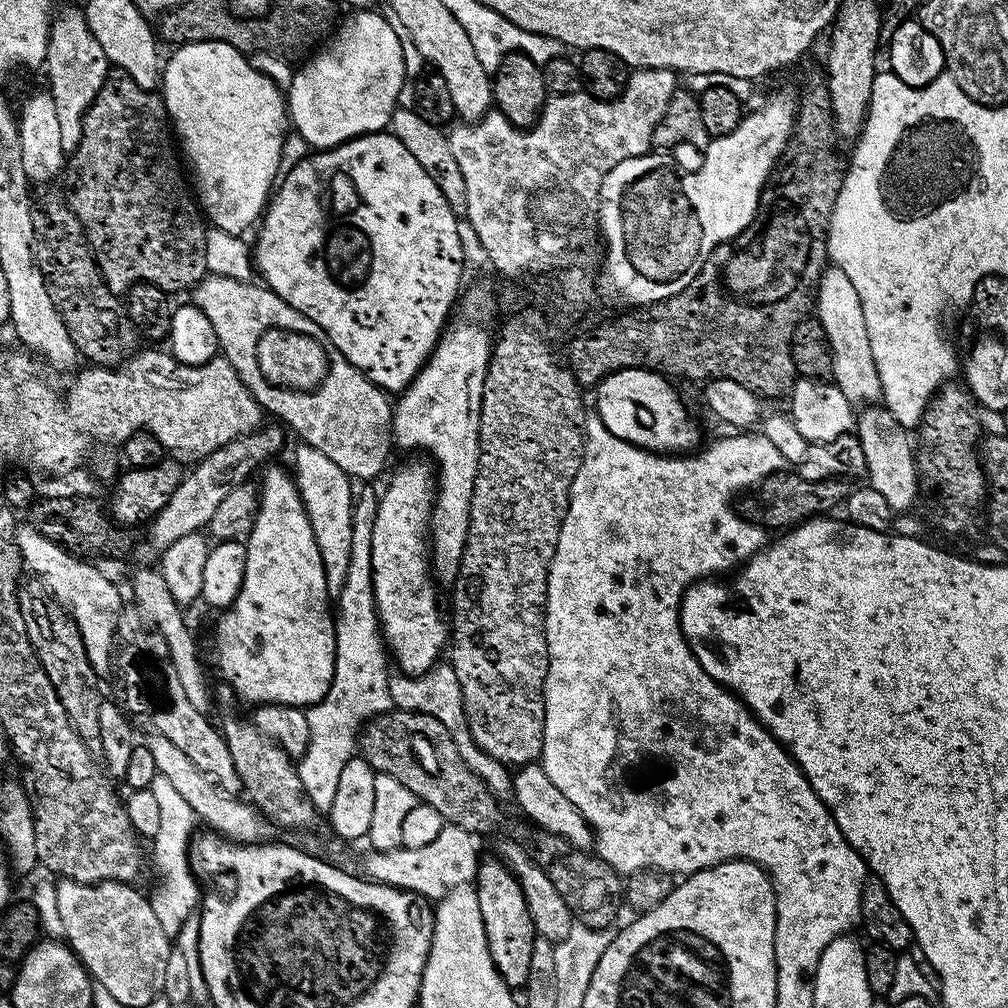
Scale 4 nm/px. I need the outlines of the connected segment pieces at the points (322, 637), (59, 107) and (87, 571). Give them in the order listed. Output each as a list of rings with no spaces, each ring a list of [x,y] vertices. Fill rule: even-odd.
[[[280,468],[263,469],[264,477],[258,483],[258,507],[252,522],[252,527],[246,537],[246,566],[240,593],[234,598],[234,602],[219,613],[220,621],[216,624],[216,668],[220,676],[236,691],[240,700],[245,700],[251,706],[262,704],[289,704],[292,708],[304,708],[319,702],[330,689],[331,678],[334,676],[335,666],[335,622],[333,620],[334,608],[330,603],[328,587],[326,586],[326,574],[322,570],[322,554],[318,554],[318,542],[314,542],[314,534],[310,530],[308,515],[304,504],[300,501],[300,491],[296,488],[295,479],[288,476]]]
[[[83,7],[64,8],[55,13],[49,30],[49,46],[43,67],[48,68],[47,91],[54,98],[54,114],[58,114],[58,127],[62,137],[62,150],[71,154],[82,138],[82,122],[98,90],[102,90],[110,75],[110,65],[102,46],[94,38]]]
[[[30,522],[16,526],[13,536],[23,567],[42,581],[51,595],[69,610],[95,674],[103,676],[108,670],[110,672],[114,660],[114,634],[122,610],[122,594],[117,586],[102,571],[82,561],[85,559],[46,538]]]

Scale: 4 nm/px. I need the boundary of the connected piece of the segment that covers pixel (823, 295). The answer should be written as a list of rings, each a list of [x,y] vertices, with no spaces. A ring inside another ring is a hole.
[[[835,266],[825,267],[819,277],[820,285],[814,294],[814,315],[822,322],[826,338],[830,338],[832,380],[854,406],[879,401],[882,396],[882,374],[874,366],[874,354],[870,354],[870,334],[866,334],[866,317],[862,314],[862,302],[858,302],[854,285]]]

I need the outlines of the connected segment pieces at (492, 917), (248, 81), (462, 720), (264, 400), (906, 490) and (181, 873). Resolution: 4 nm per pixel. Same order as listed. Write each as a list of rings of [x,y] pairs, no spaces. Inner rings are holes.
[[[491,859],[479,861],[474,881],[478,907],[482,910],[482,926],[486,928],[490,958],[498,974],[509,988],[520,990],[530,978],[530,954],[534,954],[537,934],[530,918],[530,910],[526,910],[526,902],[516,875],[503,860]]]
[[[207,40],[182,44],[175,51],[169,60],[167,57],[162,68],[164,108],[168,112],[175,139],[182,149],[187,167],[190,172],[192,167],[192,172],[196,175],[194,188],[198,193],[199,203],[203,205],[202,211],[207,223],[226,234],[243,237],[244,231],[255,220],[257,223],[263,217],[270,193],[281,171],[280,155],[284,152],[284,131],[289,131],[290,128],[285,93],[281,85],[254,70],[251,59],[245,53],[226,42]]]
[[[437,663],[424,675],[415,678],[403,674],[389,675],[388,684],[392,703],[397,711],[430,714],[431,717],[437,718],[453,738],[458,754],[466,762],[466,766],[482,778],[484,784],[497,796],[497,799],[506,800],[506,797],[508,799],[511,797],[512,776],[507,765],[498,759],[490,758],[477,746],[470,734],[469,723],[466,722],[465,707],[462,706],[462,692],[451,663]]]
[[[209,274],[209,275],[207,275],[207,276],[205,276],[205,277],[204,277],[204,279],[203,279],[203,280],[201,280],[201,281],[200,281],[200,283],[199,283],[199,284],[197,284],[197,285],[195,285],[195,287],[193,287],[193,288],[192,288],[192,289],[191,289],[191,292],[190,292],[190,295],[192,295],[192,296],[190,296],[190,300],[191,300],[191,303],[193,303],[193,304],[195,304],[195,305],[196,305],[196,308],[197,308],[197,309],[198,309],[198,310],[202,310],[202,314],[206,314],[206,318],[210,318],[210,326],[214,326],[214,334],[215,334],[215,335],[216,335],[216,337],[217,337],[217,338],[218,338],[218,342],[219,342],[219,343],[220,343],[220,346],[219,346],[219,351],[220,351],[220,352],[221,352],[221,353],[222,353],[222,354],[223,354],[223,355],[224,355],[224,356],[225,356],[225,357],[227,357],[227,359],[228,359],[228,361],[229,361],[229,362],[230,362],[230,364],[231,364],[231,365],[232,365],[232,366],[234,366],[234,370],[235,370],[235,371],[236,371],[236,373],[237,373],[237,374],[238,374],[238,378],[242,378],[242,382],[243,382],[243,383],[244,383],[244,385],[245,385],[245,386],[247,386],[247,387],[248,387],[248,389],[249,389],[249,390],[250,390],[250,394],[254,394],[254,398],[255,398],[255,399],[256,399],[256,400],[257,400],[257,402],[259,402],[259,404],[260,404],[260,407],[261,407],[261,409],[263,409],[263,411],[264,411],[264,412],[265,412],[265,413],[268,413],[268,412],[273,412],[273,414],[274,414],[274,415],[276,415],[276,416],[277,416],[277,418],[278,418],[278,419],[280,419],[280,420],[285,420],[285,422],[286,422],[286,423],[288,423],[288,424],[289,424],[289,426],[290,426],[290,427],[292,427],[292,428],[293,428],[293,430],[294,430],[294,431],[296,431],[296,432],[297,432],[297,434],[298,434],[298,435],[300,435],[300,437],[299,437],[299,439],[300,439],[300,440],[301,440],[301,441],[303,441],[303,443],[305,443],[305,444],[309,444],[309,445],[310,445],[310,446],[314,446],[314,450],[322,450],[322,454],[326,454],[326,458],[330,458],[330,462],[334,462],[334,466],[338,466],[338,467],[339,467],[339,468],[340,468],[340,469],[342,469],[342,471],[344,471],[344,472],[345,472],[345,474],[347,474],[347,475],[348,475],[348,476],[349,476],[349,478],[355,478],[355,479],[356,479],[356,480],[357,480],[357,481],[360,481],[360,482],[372,482],[372,481],[375,481],[375,480],[376,480],[376,478],[375,478],[375,476],[376,476],[376,475],[378,475],[378,474],[379,474],[379,472],[380,472],[380,471],[382,471],[382,470],[383,470],[383,468],[384,468],[384,467],[386,467],[386,466],[387,466],[387,464],[388,464],[388,455],[390,455],[390,454],[391,454],[391,452],[394,452],[394,441],[393,441],[393,439],[392,439],[392,413],[393,413],[393,411],[394,411],[394,408],[393,408],[393,405],[392,405],[392,404],[391,404],[391,403],[390,403],[390,400],[389,400],[389,397],[388,397],[388,396],[387,396],[387,395],[386,395],[386,393],[385,393],[385,391],[384,391],[384,389],[383,389],[383,388],[380,388],[380,387],[379,387],[379,386],[378,386],[378,385],[377,385],[377,384],[372,384],[372,383],[370,383],[370,381],[368,381],[368,379],[367,379],[367,378],[366,378],[366,377],[365,377],[365,376],[364,376],[364,373],[363,373],[363,372],[361,372],[361,371],[360,371],[360,369],[358,369],[358,368],[356,368],[356,367],[355,367],[355,366],[354,366],[354,365],[353,365],[353,364],[352,364],[352,363],[350,363],[350,362],[349,362],[349,360],[347,360],[347,358],[345,358],[345,356],[344,356],[344,355],[343,355],[343,354],[341,354],[341,352],[339,352],[339,351],[338,351],[338,350],[337,350],[337,349],[336,349],[336,348],[335,348],[335,347],[334,347],[334,345],[332,345],[332,344],[331,344],[331,343],[330,343],[330,341],[329,341],[329,340],[328,340],[328,335],[327,335],[327,334],[326,334],[326,333],[324,333],[324,331],[323,331],[323,330],[322,330],[322,326],[318,326],[318,322],[314,322],[314,321],[313,321],[313,320],[311,320],[311,319],[310,319],[310,318],[306,318],[306,314],[302,314],[302,313],[301,313],[301,312],[299,312],[299,311],[298,311],[298,310],[294,310],[294,306],[290,306],[290,305],[289,305],[289,304],[288,304],[288,303],[286,303],[286,302],[285,302],[285,300],[284,300],[284,299],[283,299],[283,298],[282,298],[282,297],[280,297],[280,296],[279,296],[279,295],[278,295],[278,294],[274,294],[274,293],[273,293],[273,292],[272,292],[272,289],[271,289],[271,288],[269,288],[269,287],[267,287],[267,286],[265,286],[265,285],[264,285],[264,284],[263,284],[263,283],[260,283],[260,282],[249,282],[249,281],[246,281],[246,280],[235,280],[235,279],[234,279],[234,278],[226,278],[226,277],[225,277],[225,276],[214,276],[214,275],[211,275],[211,274]],[[271,328],[277,328],[277,330],[278,330],[278,331],[280,331],[280,332],[293,332],[293,334],[294,334],[294,335],[296,335],[296,336],[305,336],[305,338],[306,338],[306,339],[308,339],[308,341],[306,341],[306,342],[305,342],[305,344],[304,344],[304,352],[276,352],[276,353],[274,353],[274,354],[273,354],[273,356],[272,356],[272,357],[270,357],[270,358],[269,358],[269,360],[268,360],[268,356],[267,356],[267,354],[266,354],[266,353],[264,353],[264,352],[260,352],[260,353],[258,353],[258,344],[259,344],[259,343],[260,343],[260,342],[261,342],[261,341],[262,341],[262,340],[263,340],[263,338],[264,338],[264,335],[266,335],[266,334],[267,334],[267,332],[268,332],[268,331],[270,331],[270,330],[271,330]]]
[[[868,406],[864,410],[855,421],[854,432],[862,442],[862,454],[866,454],[867,483],[886,498],[886,503],[893,513],[907,513],[916,500],[916,491],[919,490],[920,484],[922,485],[918,475],[918,456],[914,451],[913,437],[912,440],[908,437],[911,436],[909,429],[903,428],[887,408]]]
[[[157,774],[151,789],[160,808],[160,828],[158,834],[150,840],[150,860],[151,863],[152,860],[156,863],[156,868],[160,871],[160,889],[151,893],[150,899],[162,931],[170,938],[175,938],[182,930],[183,923],[193,919],[202,899],[202,888],[192,870],[190,859],[190,845],[194,840],[192,827],[198,824],[198,819],[190,810],[189,804],[182,799],[182,794],[178,794],[178,789],[166,777]]]

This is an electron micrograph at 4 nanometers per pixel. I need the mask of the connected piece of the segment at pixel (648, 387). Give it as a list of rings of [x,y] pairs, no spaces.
[[[647,366],[620,368],[595,385],[596,408],[594,408],[594,412],[600,417],[606,430],[610,430],[610,434],[614,434],[614,438],[622,438],[634,446],[647,448],[649,452],[657,454],[684,454],[697,447],[695,444],[700,440],[700,432],[696,429],[695,422],[688,417],[688,410],[680,402],[675,390],[663,378],[665,379],[659,371]]]

